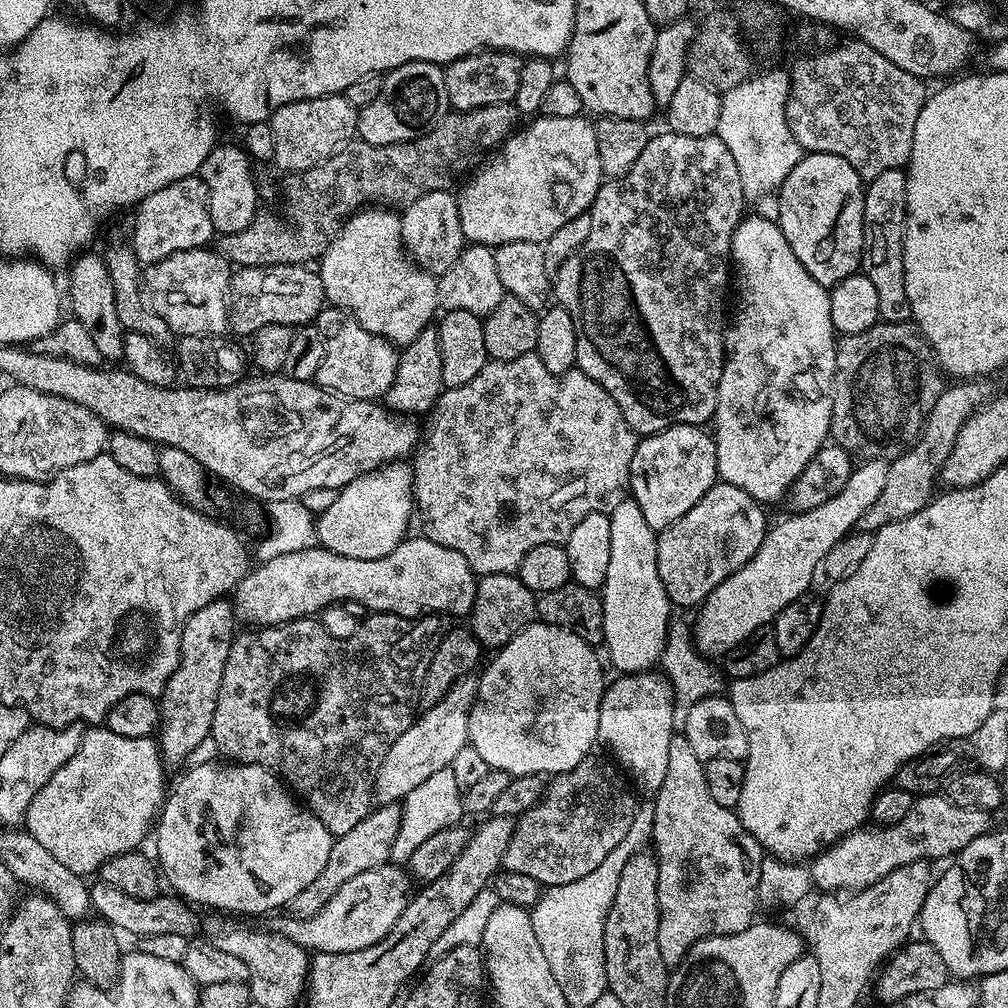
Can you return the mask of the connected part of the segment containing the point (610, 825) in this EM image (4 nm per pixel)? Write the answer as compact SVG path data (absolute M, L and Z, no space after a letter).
M590 754L578 762L574 770L555 773L547 781L544 797L515 821L512 837L504 851L504 868L527 874L540 885L553 888L566 882L578 882L578 878L586 878L590 870L595 870L605 860L606 854L610 854L610 850L614 850L614 846L626 838L630 822L634 822L638 803L637 797L632 797L633 789L621 769L611 759L608 760L599 760L596 754Z

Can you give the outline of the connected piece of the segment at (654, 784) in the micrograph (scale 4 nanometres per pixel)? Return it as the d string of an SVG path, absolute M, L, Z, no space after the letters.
M656 670L629 672L617 675L615 678L617 680L613 684L611 681L604 689L602 710L598 714L599 743L601 745L609 744L612 747L613 754L611 753L611 755L614 757L615 763L627 773L631 783L637 789L640 787L644 794L655 794L662 786L663 780L666 779L666 761L670 750L670 742L673 738L671 718L676 705L673 703L672 686Z

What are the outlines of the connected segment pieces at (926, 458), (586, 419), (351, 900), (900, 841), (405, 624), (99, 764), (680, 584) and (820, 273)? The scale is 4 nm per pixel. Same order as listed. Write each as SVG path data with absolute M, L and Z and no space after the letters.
M956 382L945 387L940 393L938 402L934 402L934 410L920 431L920 439L912 447L907 448L901 456L888 464L886 486L882 494L871 504L866 514L858 518L855 531L875 534L882 526L890 526L890 522L902 522L910 518L910 514L918 514L933 499L932 487L937 487L938 477L946 458L950 458L950 450L954 450L954 442L958 438L958 430L972 417L972 413L985 403L986 395L976 382Z
M535 352L522 358L510 358L510 362L489 360L482 366L482 370L478 370L478 374L474 374L474 378L470 378L470 382L463 386L445 388L424 422L410 460L414 508L418 513L418 520L421 520L419 531L430 542L438 542L438 546L450 546L450 550L458 550L458 554L462 554L462 558L470 562L477 577L519 573L522 558L526 558L526 554L534 550L534 546L567 545L570 534L574 534L574 526L578 526L582 518L587 518L589 514L612 512L618 502L629 499L630 462L634 458L638 434L629 426L626 418L622 418L618 402L614 402L614 398L610 398L610 394L606 394L606 390L602 390L602 386L598 386L598 382L594 382L594 378L590 378L585 372L573 370L561 376L550 374L550 370L542 366Z
M389 862L381 868L357 874L350 878L350 882L342 882L342 886L338 886L338 894L334 894L334 898L330 898L330 902L326 902L313 916L273 915L271 931L290 938L290 942L302 946L312 954L353 952L366 950L366 946L374 946L374 942L390 934L410 899L410 877L403 867L395 868L394 865L395 863Z
M944 794L921 795L913 799L910 814L906 814L902 822L889 828L868 826L829 844L811 861L813 885L824 894L839 893L839 888L859 890L870 887L874 882L886 878L886 874L910 862L937 862L943 856L951 857L970 846L974 838L993 831L992 816L993 813L986 808L953 804Z
M374 612L368 614L365 618L361 619L356 626L356 632L350 634L350 638L343 640L342 638L334 638L330 634L326 634L326 630L322 627L319 622L319 619L316 618L305 618L303 620L291 620L285 624L270 624L267 626L257 627L255 630L244 630L244 632L235 637L230 646L230 658L226 658L226 670L222 674L222 686L218 686L218 706L214 706L214 722L212 723L212 734L210 737L211 743L216 743L216 748L221 752L221 757L227 758L232 762L239 762L242 764L261 764L263 768L268 768L272 772L276 773L280 777L281 781L307 807L311 810L317 818L322 821L322 823L331 828L333 837L341 836L346 834L346 830L351 830L353 826L358 826L358 822L362 822L362 818L366 818L369 812L372 811L374 807L374 774L382 766L382 762L386 758L386 754L390 750L390 746L394 746L394 742L399 738L399 736L407 730L411 724L414 723L414 717L418 712L418 701L420 699L420 687L424 684L424 679L426 678L426 670L430 670L430 658L434 658L434 650L438 650L438 642L442 642L444 633L446 631L446 624L443 624L441 617L436 614L425 614L419 618L409 618L406 616L396 616L392 612Z
M106 726L89 727L74 758L62 765L54 778L34 794L23 818L23 827L45 850L50 850L53 858L58 858L62 866L74 870L79 876L91 877L91 872L92 875L99 873L100 867L110 858L135 852L143 845L140 843L147 832L149 835L166 799L164 771L157 741L152 736L122 738L122 734L114 734L114 730Z
M717 482L678 522L657 535L658 578L662 578L662 586L666 586L666 594L677 609L695 609L703 604L714 586L754 558L766 531L764 512L760 508L763 508L761 501L746 494L746 490Z
M809 152L801 155L798 166L790 170L790 174L780 183L779 225L782 234L786 234L786 242L790 242L790 250L798 254L798 262L806 266L808 273L823 288L831 289L832 285L842 282L842 278L850 278L861 271L864 258L864 190L866 184L846 162L846 158L838 158L838 154L822 154Z

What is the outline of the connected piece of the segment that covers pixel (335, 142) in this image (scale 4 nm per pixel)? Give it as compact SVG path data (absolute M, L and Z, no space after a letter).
M342 94L306 98L274 110L270 117L274 164L277 164L284 174L305 172L318 166L356 136L357 119L357 108L350 106L350 102L346 102Z

